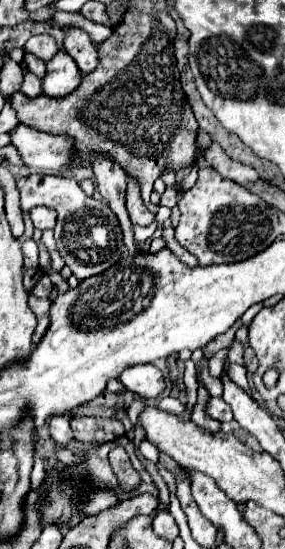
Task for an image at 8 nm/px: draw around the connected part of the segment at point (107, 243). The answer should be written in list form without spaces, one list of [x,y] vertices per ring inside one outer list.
[[[29,175],[17,181],[17,189],[21,193],[23,215],[38,205],[47,205],[57,211],[57,225],[55,225],[55,237],[59,241],[57,251],[79,281],[99,275],[119,261],[123,239],[117,217],[113,215],[107,203],[87,197],[75,179],[55,175]]]

